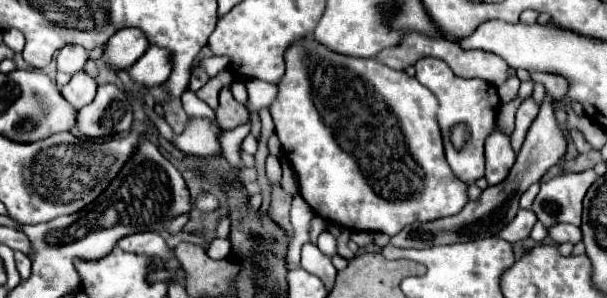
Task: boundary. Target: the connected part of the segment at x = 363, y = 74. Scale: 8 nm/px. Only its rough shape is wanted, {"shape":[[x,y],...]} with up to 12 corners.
{"shape":[[302,37],[270,105],[304,201],[392,237],[454,215],[438,99]]}

